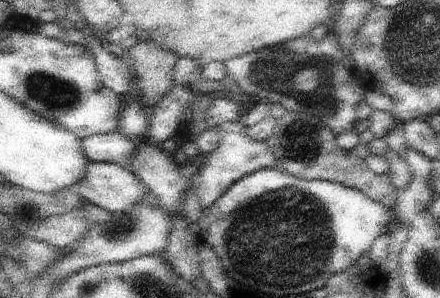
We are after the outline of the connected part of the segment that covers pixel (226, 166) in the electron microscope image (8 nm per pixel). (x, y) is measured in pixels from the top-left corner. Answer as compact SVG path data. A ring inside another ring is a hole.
M229 122L216 125L221 129L222 137L219 146L210 154L207 154L206 165L200 169L201 181L195 185L196 193L201 206L206 209L223 196L236 182L244 176L253 174L261 169L277 169L280 166L279 159L271 150L266 140L258 141L248 135L249 127L244 122Z

